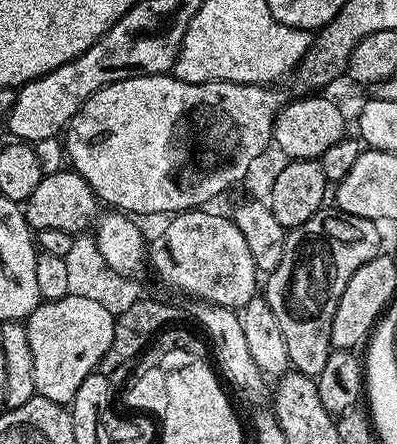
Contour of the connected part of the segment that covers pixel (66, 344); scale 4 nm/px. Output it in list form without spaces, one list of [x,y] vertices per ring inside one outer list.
[[[70,296],[57,300],[46,300],[37,306],[26,321],[26,335],[30,338],[30,350],[34,353],[34,386],[36,395],[50,398],[55,404],[71,405],[74,394],[78,394],[78,386],[86,382],[92,372],[97,371],[100,360],[114,340],[114,326],[116,317],[106,310],[99,302],[91,298]]]

